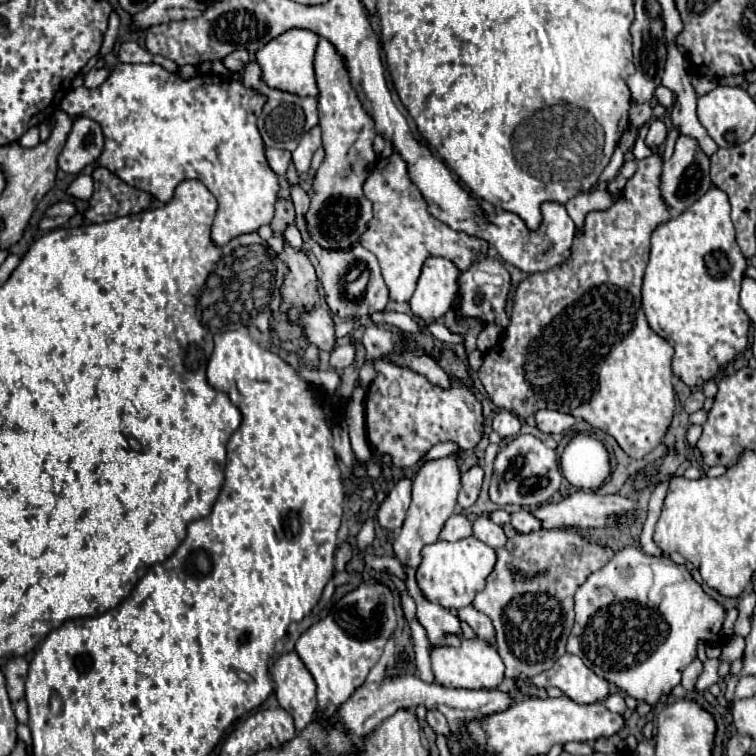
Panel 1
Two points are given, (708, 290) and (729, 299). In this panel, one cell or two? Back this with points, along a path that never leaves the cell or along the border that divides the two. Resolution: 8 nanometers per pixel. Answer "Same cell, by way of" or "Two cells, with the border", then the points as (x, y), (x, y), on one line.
Same cell, by way of (727, 292)

